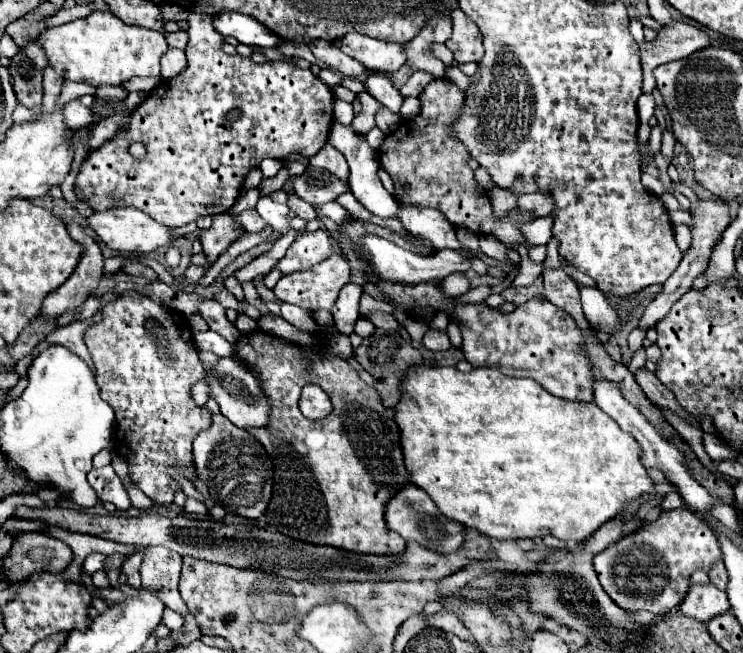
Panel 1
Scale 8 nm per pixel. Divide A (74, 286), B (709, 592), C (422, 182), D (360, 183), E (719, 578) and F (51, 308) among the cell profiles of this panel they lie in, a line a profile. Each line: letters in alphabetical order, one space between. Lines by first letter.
A F
B
C
D
E

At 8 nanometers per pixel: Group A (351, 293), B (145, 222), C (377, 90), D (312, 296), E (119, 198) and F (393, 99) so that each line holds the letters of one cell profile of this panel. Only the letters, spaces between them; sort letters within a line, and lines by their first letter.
A
B
C F
D
E

